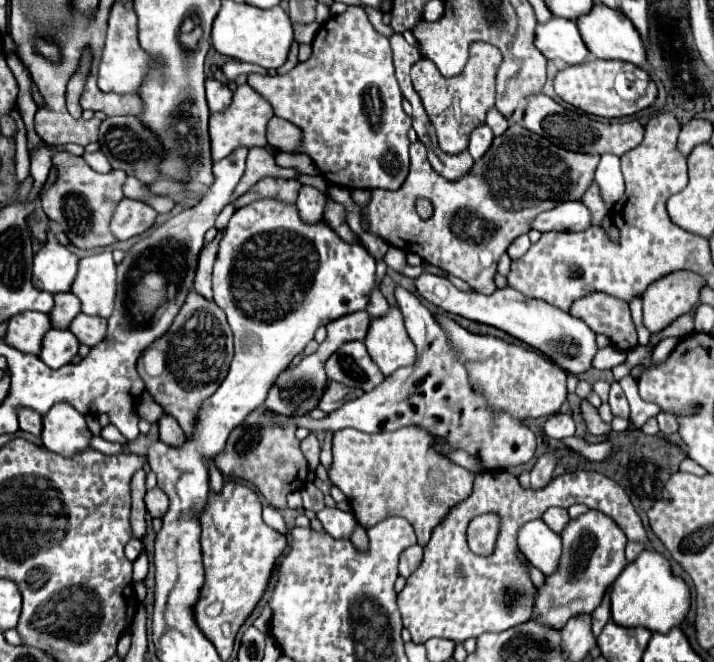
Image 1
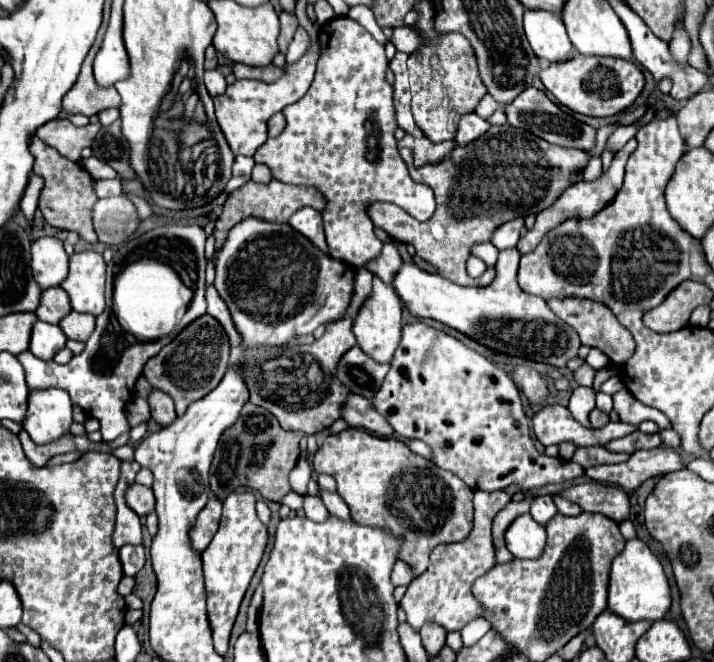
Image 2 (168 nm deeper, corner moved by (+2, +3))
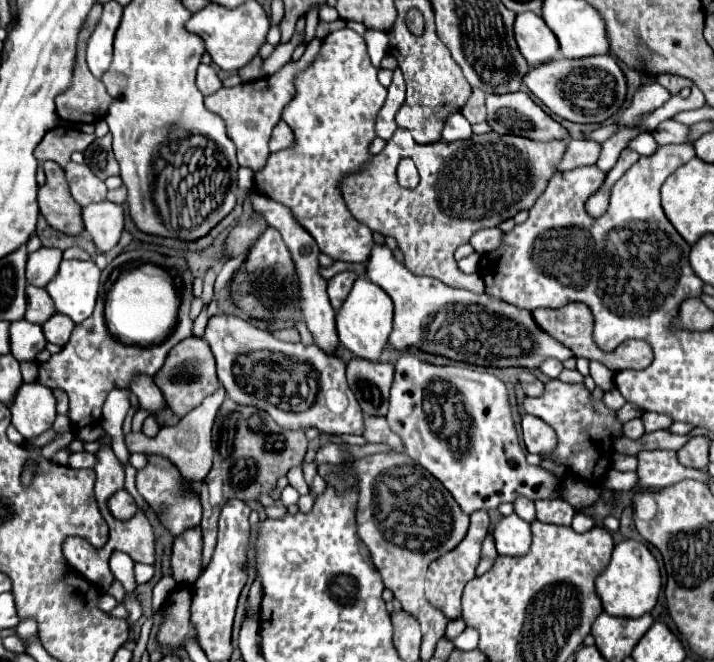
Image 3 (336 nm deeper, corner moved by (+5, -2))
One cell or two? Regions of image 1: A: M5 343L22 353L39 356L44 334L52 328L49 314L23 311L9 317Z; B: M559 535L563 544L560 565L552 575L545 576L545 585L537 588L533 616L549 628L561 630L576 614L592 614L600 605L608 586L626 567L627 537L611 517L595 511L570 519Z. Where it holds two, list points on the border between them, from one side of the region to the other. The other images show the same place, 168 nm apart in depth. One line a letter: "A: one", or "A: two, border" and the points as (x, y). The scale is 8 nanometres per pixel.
A: one
B: one

